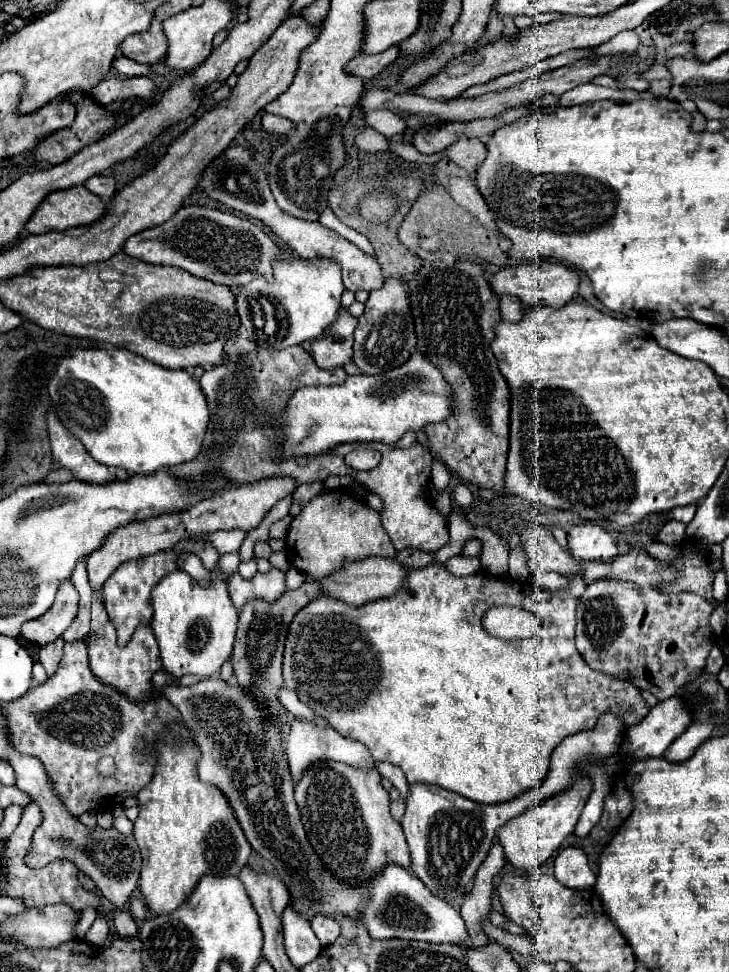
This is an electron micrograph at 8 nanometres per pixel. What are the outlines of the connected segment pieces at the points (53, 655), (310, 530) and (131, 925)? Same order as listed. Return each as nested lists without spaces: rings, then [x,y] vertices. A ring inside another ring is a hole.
[[[60,638],[60,640],[54,640],[52,644],[46,644],[40,648],[40,662],[46,668],[48,678],[52,678],[58,670],[58,664],[62,660],[62,646],[64,646],[64,640]]]
[[[336,488],[312,498],[292,520],[286,536],[286,554],[296,570],[312,578],[324,578],[344,564],[370,556],[394,558],[396,550],[382,528],[380,512],[370,508],[364,500],[358,500],[352,494],[342,494],[342,488]]]
[[[116,910],[114,912],[114,926],[116,926],[118,936],[122,936],[122,938],[132,938],[138,932],[138,926],[136,926],[134,918],[126,910]]]

